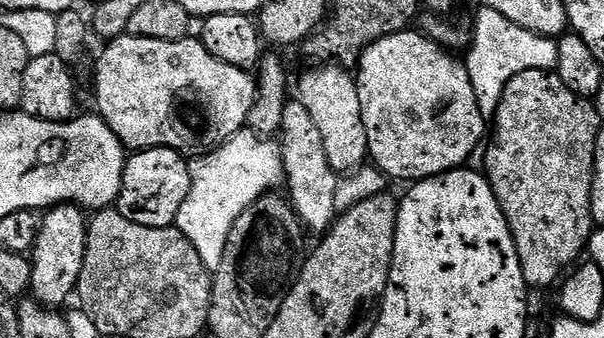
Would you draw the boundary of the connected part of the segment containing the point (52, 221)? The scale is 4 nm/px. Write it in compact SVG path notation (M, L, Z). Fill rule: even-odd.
M59 204L47 208L40 217L38 238L32 250L30 293L43 306L62 307L75 296L86 254L87 210L76 204Z

